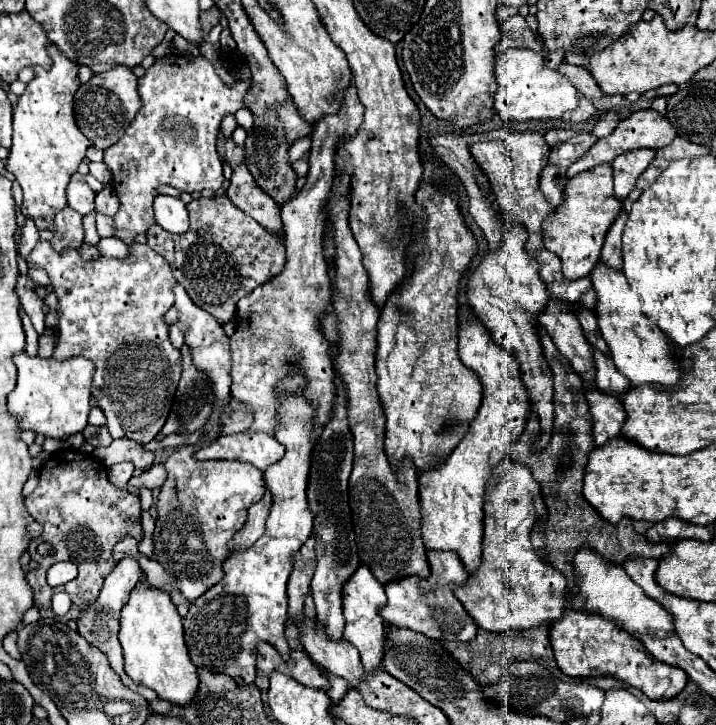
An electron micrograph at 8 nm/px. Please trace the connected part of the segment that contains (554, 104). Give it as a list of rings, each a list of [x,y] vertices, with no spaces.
[[[508,48],[496,56],[496,80],[498,90],[494,94],[494,108],[504,122],[562,118],[566,110],[578,106],[578,90],[572,88],[572,82],[560,72],[548,68],[544,54],[528,48]]]

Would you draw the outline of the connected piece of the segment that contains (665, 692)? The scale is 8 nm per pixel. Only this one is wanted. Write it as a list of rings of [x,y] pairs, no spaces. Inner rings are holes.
[[[568,608],[568,612],[564,614],[564,620],[560,620],[560,624],[552,624],[550,642],[560,670],[572,678],[612,676],[616,680],[622,680],[628,686],[642,690],[652,700],[672,698],[680,690],[684,690],[688,682],[688,676],[682,668],[668,666],[656,660],[646,652],[644,644],[638,638],[628,636],[628,632],[624,632],[622,628],[616,628],[616,624],[612,624],[610,620],[604,620],[602,616],[582,614]]]

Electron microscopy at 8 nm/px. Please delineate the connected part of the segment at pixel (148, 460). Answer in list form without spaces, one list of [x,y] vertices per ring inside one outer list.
[[[126,438],[115,439],[108,447],[95,448],[94,458],[106,467],[128,461],[140,470],[148,470],[154,464],[152,452],[146,452],[140,444]]]

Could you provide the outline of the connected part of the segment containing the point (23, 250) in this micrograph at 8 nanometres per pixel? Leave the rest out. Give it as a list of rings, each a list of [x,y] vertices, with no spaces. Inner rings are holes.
[[[24,218],[24,224],[20,226],[20,246],[18,246],[18,252],[20,256],[28,256],[28,252],[32,252],[32,248],[36,246],[36,240],[38,240],[38,228],[36,224],[32,222],[32,218]]]

